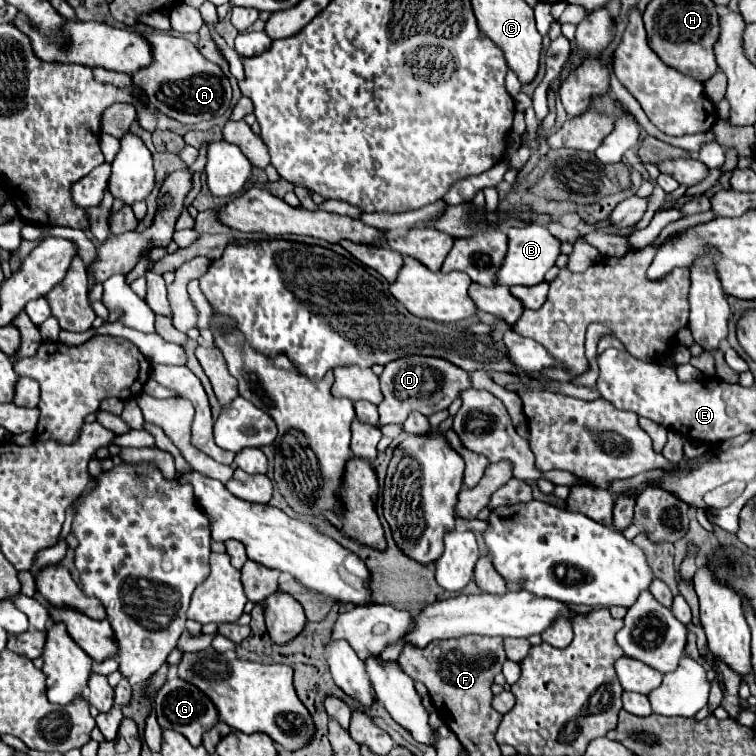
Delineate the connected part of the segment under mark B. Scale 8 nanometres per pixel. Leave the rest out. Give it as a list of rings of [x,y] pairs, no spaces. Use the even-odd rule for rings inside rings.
[[[530,223],[526,227],[510,227],[506,231],[508,235],[508,255],[504,259],[504,265],[496,277],[498,285],[536,285],[544,279],[544,275],[556,265],[556,259],[560,255],[560,239],[556,239],[546,227],[538,223]]]

